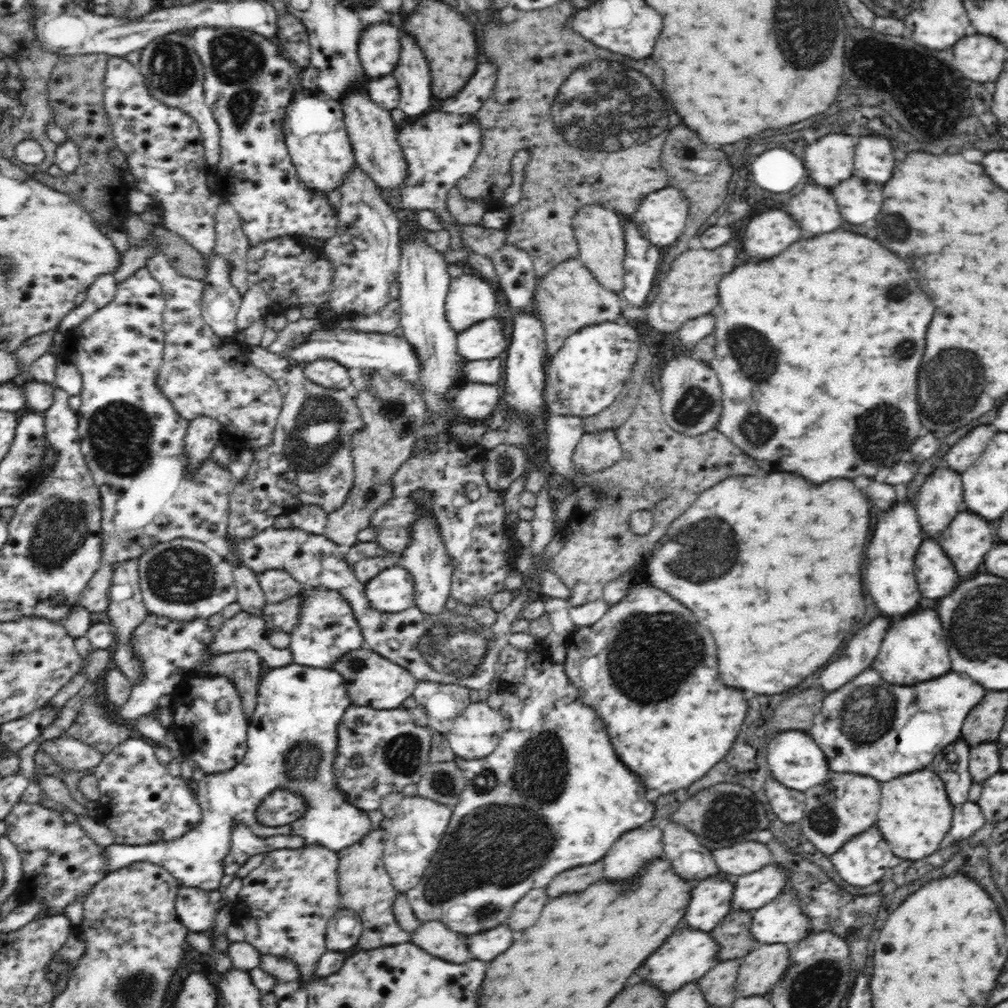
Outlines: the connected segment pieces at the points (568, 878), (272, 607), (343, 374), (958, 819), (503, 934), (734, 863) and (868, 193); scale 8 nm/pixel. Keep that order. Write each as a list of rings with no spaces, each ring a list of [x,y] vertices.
[[[594,862],[594,864],[586,864],[582,868],[574,868],[570,872],[562,872],[562,876],[556,876],[550,882],[548,896],[558,898],[562,894],[586,890],[590,884],[602,880],[602,876],[604,876],[604,864],[602,862]]]
[[[296,594],[279,603],[267,603],[261,610],[269,632],[287,632],[296,628],[301,617],[301,594]]]
[[[329,358],[308,362],[303,371],[306,378],[326,389],[346,389],[352,382],[348,368]]]
[[[968,800],[958,808],[954,808],[950,836],[954,836],[956,842],[970,840],[975,832],[984,826],[985,821],[980,805]]]
[[[498,926],[488,932],[472,934],[465,941],[468,952],[471,954],[470,958],[490,962],[498,954],[506,952],[510,948],[510,944],[514,942],[514,938],[512,938],[512,930],[508,926]]]
[[[759,841],[715,849],[711,853],[721,872],[731,878],[756,872],[774,862],[770,850]]]
[[[850,178],[832,188],[840,214],[850,224],[864,224],[878,216],[882,208],[882,184]]]

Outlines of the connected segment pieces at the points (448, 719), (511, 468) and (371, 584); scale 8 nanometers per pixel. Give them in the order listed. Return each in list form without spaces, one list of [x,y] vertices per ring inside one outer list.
[[[418,680],[413,695],[417,704],[426,709],[429,727],[446,736],[471,703],[468,692],[470,689],[460,685]]]
[[[498,444],[487,449],[483,458],[485,482],[494,490],[507,489],[518,476],[526,475],[529,468],[524,450],[514,445]]]
[[[388,566],[370,578],[365,593],[378,612],[402,612],[415,605],[412,575],[400,566]]]

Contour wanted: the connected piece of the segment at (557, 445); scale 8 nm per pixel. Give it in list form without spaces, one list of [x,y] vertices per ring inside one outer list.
[[[547,414],[543,429],[545,429],[548,438],[548,464],[564,480],[572,480],[574,478],[574,468],[571,456],[578,441],[585,433],[583,419],[578,416]]]

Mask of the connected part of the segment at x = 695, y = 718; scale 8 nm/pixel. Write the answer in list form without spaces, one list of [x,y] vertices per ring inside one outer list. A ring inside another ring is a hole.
[[[647,582],[634,584],[622,600],[609,605],[596,624],[576,625],[565,647],[564,670],[568,678],[580,690],[582,702],[594,708],[606,724],[618,758],[648,790],[670,794],[685,789],[708,774],[708,770],[732,748],[740,724],[746,718],[748,702],[740,690],[726,688],[720,682],[716,644],[710,632],[686,606],[663,590]]]

